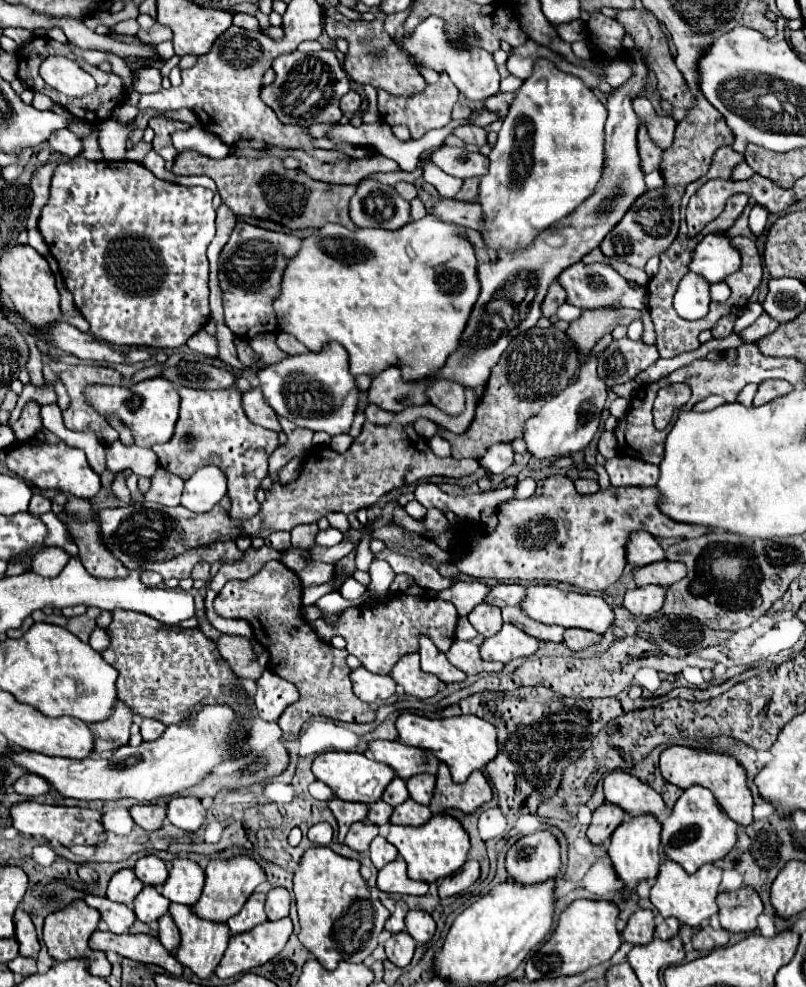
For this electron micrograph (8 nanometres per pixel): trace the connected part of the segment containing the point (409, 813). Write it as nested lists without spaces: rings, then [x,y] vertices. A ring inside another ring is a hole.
[[[407,798],[403,804],[393,808],[393,814],[389,822],[379,827],[379,835],[386,838],[392,824],[407,824],[407,826],[421,826],[431,818],[431,810],[423,804],[417,804],[415,800]]]

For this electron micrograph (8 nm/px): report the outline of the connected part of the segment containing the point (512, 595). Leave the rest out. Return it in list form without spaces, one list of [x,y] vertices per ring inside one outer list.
[[[495,584],[489,588],[485,602],[499,608],[519,606],[523,596],[525,596],[525,588],[521,584]]]

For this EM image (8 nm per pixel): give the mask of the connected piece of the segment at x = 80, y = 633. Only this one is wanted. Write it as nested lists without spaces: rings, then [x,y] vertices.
[[[87,608],[85,614],[75,616],[75,618],[65,618],[65,616],[55,616],[55,614],[47,616],[47,614],[41,612],[41,610],[35,610],[31,616],[33,616],[35,622],[59,624],[59,626],[67,628],[69,632],[73,632],[79,640],[85,640],[85,642],[87,642],[91,630],[97,626],[97,616],[99,616],[99,614],[101,614],[101,610],[97,610],[97,608]]]

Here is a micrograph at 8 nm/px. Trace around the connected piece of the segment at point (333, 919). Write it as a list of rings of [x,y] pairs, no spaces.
[[[315,846],[301,856],[299,870],[293,878],[293,894],[301,922],[299,940],[329,970],[337,968],[339,960],[363,962],[377,948],[377,936],[383,930],[385,920],[389,918],[389,910],[377,898],[371,896],[369,886],[359,872],[359,866],[361,864],[357,860],[339,856],[329,846]]]

